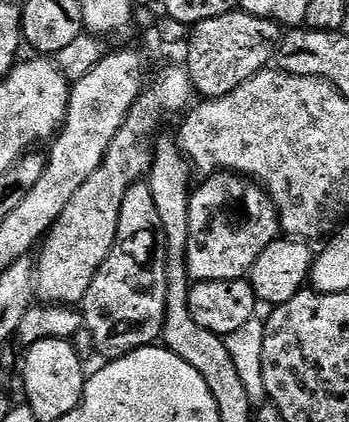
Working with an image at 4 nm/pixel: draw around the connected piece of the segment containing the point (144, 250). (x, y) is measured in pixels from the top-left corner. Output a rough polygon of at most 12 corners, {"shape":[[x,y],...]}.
{"shape":[[146,180],[81,312],[103,359],[163,336],[167,246]]}

